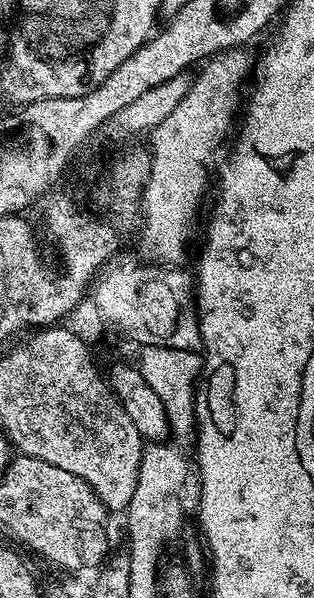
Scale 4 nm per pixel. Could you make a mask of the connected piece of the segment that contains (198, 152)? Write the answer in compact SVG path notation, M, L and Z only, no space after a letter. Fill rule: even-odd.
M220 50L200 68L203 69L196 74L195 81L187 84L185 98L177 102L173 114L169 114L165 122L158 124L149 133L151 169L147 185L143 188L141 219L137 224L137 233L139 232L139 244L147 255L144 257L160 265L179 266L183 264L182 260L187 256L187 247L190 246L191 235L195 232L195 219L199 216L199 203L207 192L207 163L214 158L215 151L223 144L223 139L227 135L230 137L236 127L237 113L241 108L239 91L243 88L243 79L249 76L247 56L243 50Z

